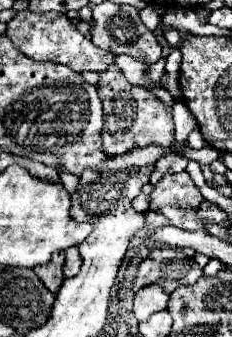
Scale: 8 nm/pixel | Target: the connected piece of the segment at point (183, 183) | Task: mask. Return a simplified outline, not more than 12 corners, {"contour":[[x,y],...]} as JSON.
{"contour":[[189,172],[165,174],[149,210],[197,232],[205,202]]}

